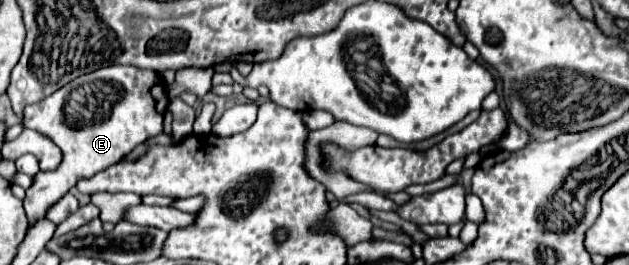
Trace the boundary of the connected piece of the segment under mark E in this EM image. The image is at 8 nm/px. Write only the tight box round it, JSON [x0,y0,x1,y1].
[23,65,169,225]

